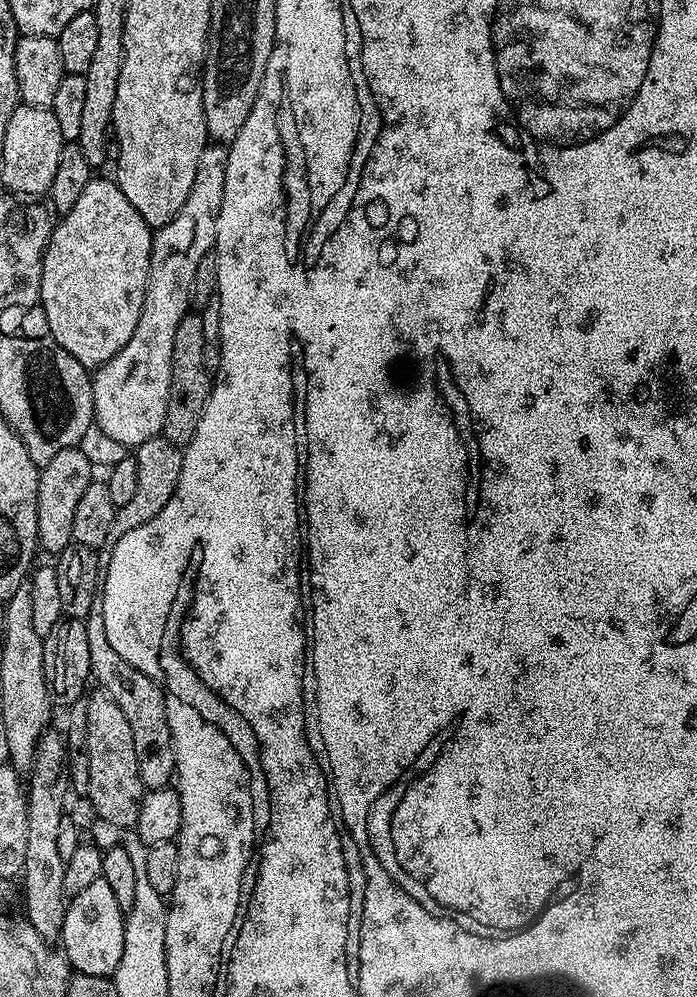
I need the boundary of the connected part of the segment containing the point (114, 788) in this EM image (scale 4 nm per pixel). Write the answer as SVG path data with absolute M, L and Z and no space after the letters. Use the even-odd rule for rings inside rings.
M96 690L90 696L86 700L88 800L99 819L132 830L138 822L138 810L142 810L142 798L146 791L138 774L138 754L134 754L134 738L130 734L126 714L118 710L118 702L111 700L103 690Z

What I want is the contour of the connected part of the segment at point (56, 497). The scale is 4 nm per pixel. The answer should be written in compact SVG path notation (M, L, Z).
M79 447L67 448L59 454L54 454L50 462L40 468L40 481L38 482L38 534L36 539L39 547L51 554L58 554L69 544L73 543L74 506L82 499L86 486L93 483L94 466L80 452Z

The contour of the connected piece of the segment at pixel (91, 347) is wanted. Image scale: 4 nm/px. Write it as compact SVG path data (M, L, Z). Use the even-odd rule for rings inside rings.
M99 178L88 180L85 188L82 189L82 195L78 198L78 202L74 202L73 208L69 212L63 213L55 221L52 234L48 238L48 246L44 249L39 307L44 309L46 322L50 322L50 334L54 334L58 346L62 346L62 350L69 352L74 358L78 358L78 362L83 368L89 370L101 368L110 358L114 358L114 354L118 354L118 350L122 350L122 346L126 346L126 342L130 342L130 334L134 334L134 330L138 326L138 318L142 314L142 306L146 298L150 254L152 253L152 234L153 229L148 227L148 223L144 221L142 214L138 214L138 210L134 210L134 206L130 206L126 194L122 194L122 190L116 185L115 179L112 178L108 178L108 180L99 180Z

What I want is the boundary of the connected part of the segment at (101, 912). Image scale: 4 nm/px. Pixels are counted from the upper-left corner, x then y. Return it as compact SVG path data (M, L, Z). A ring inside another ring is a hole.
M103 878L90 882L86 890L67 901L58 944L64 959L79 975L115 977L118 962L122 962L125 915Z

